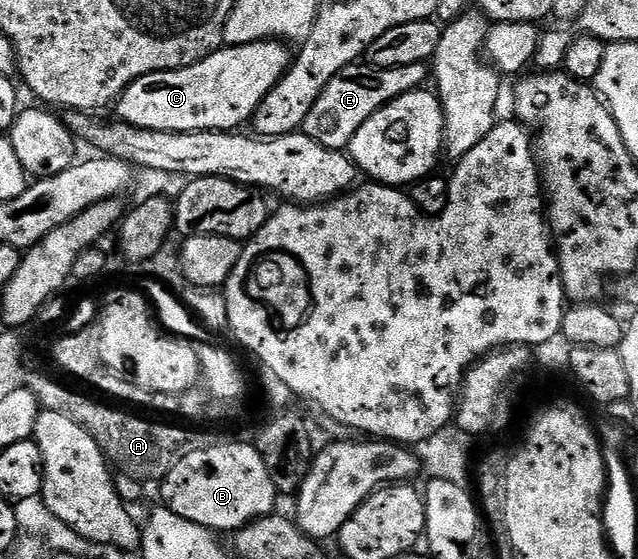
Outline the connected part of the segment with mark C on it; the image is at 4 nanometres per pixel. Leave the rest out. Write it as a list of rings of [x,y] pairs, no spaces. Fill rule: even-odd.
[[[256,41],[255,43],[247,43],[246,45],[230,45],[222,47],[211,56],[205,57],[199,63],[195,63],[191,67],[183,67],[182,69],[172,69],[171,71],[163,71],[162,73],[152,73],[151,75],[143,75],[139,79],[135,79],[135,83],[131,83],[125,88],[119,100],[116,102],[116,116],[122,121],[126,121],[129,125],[134,125],[140,129],[150,129],[151,131],[172,131],[173,133],[196,133],[198,131],[237,131],[242,127],[241,124],[248,122],[252,118],[253,113],[259,107],[259,103],[263,103],[263,99],[271,91],[271,87],[275,87],[275,83],[279,83],[279,79],[283,77],[291,64],[290,46],[280,41]]]

